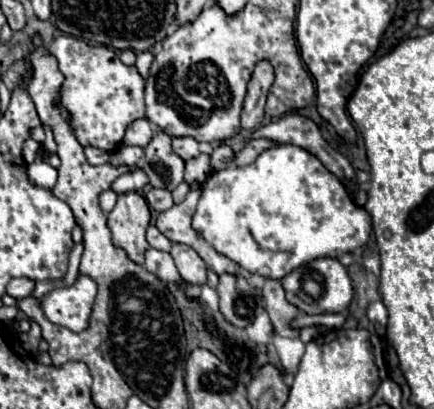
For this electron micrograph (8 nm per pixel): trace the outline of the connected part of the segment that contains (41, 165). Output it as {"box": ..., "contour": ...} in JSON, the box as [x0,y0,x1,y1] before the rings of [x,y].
{"box":[27,161,57,189],"contour":[[[35,161],[27,165],[27,179],[37,187],[53,189],[57,183],[57,169],[53,169],[47,161]]]}

